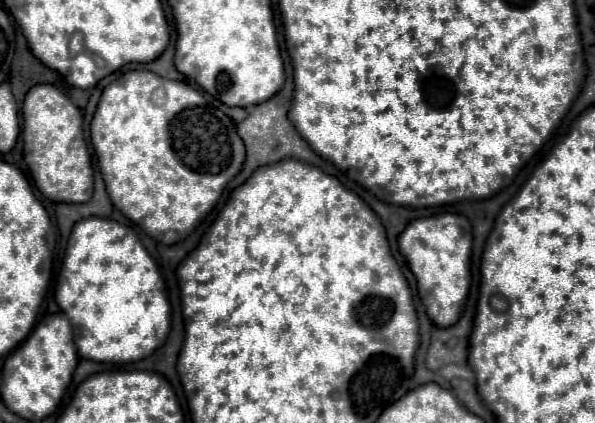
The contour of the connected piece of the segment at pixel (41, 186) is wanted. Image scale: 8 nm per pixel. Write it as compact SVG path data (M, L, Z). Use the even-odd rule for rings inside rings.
M34 85L22 105L22 141L24 161L32 173L38 191L62 203L86 203L92 197L92 165L82 133L82 113L54 85Z

